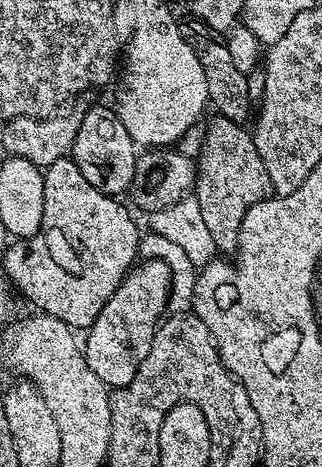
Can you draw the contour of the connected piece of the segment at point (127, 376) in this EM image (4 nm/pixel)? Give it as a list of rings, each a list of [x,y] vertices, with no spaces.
[[[161,259],[138,262],[125,275],[125,280],[115,289],[111,301],[103,305],[103,313],[87,328],[83,350],[87,365],[110,389],[131,385],[143,357],[151,353],[153,335],[156,333],[169,303],[169,290],[173,287],[173,271]]]

